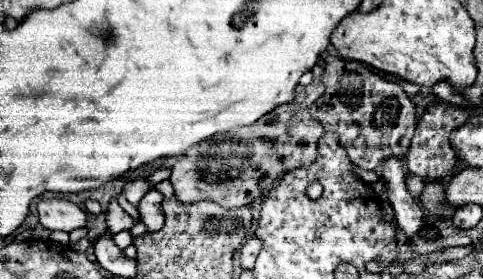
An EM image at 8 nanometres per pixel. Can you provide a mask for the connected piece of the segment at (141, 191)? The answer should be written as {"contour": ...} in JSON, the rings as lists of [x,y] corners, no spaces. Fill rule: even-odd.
{"contour":[[[136,179],[134,183],[130,183],[130,185],[124,187],[124,197],[126,197],[132,205],[138,205],[140,199],[146,195],[148,189],[150,189],[150,185],[148,185],[144,179]]]}

